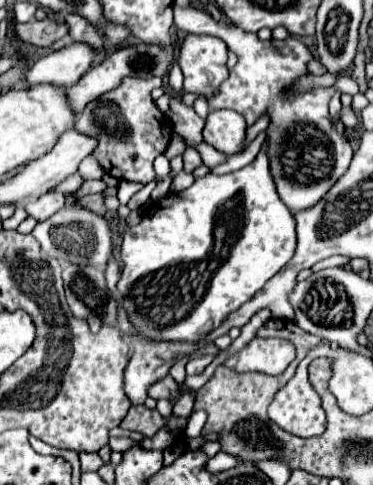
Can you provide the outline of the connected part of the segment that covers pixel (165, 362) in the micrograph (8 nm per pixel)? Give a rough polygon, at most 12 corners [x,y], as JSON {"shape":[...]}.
{"shape":[[121,301],[117,325],[135,349],[125,369],[133,405],[161,381],[191,343],[143,341]]}

